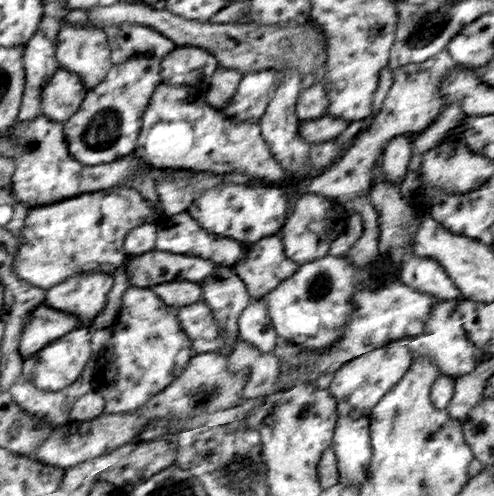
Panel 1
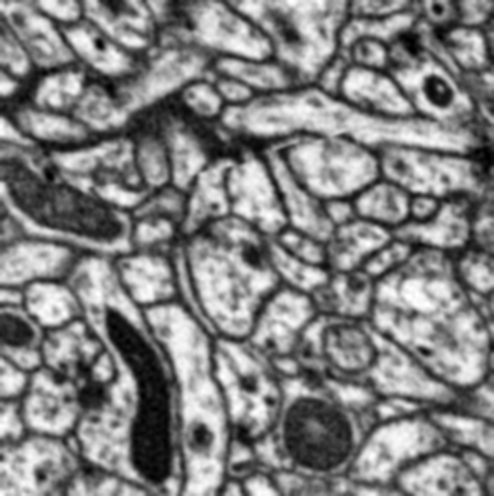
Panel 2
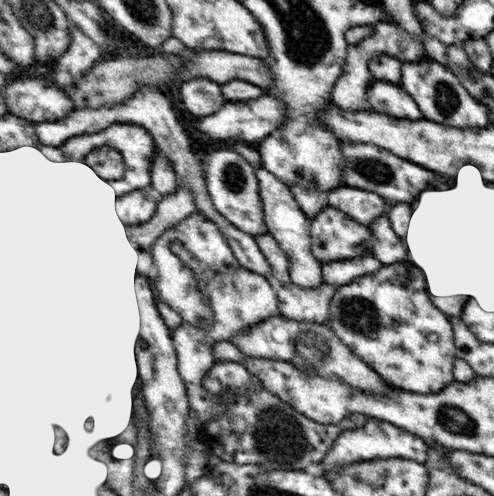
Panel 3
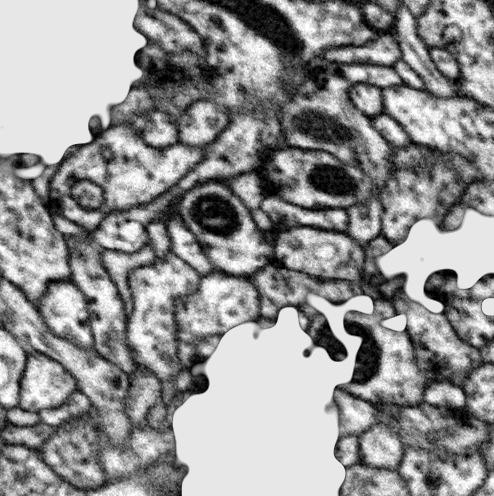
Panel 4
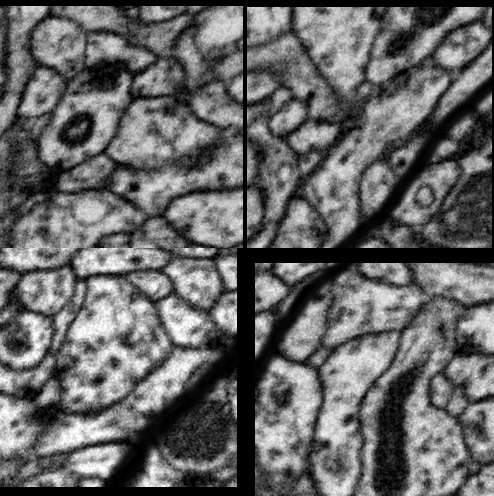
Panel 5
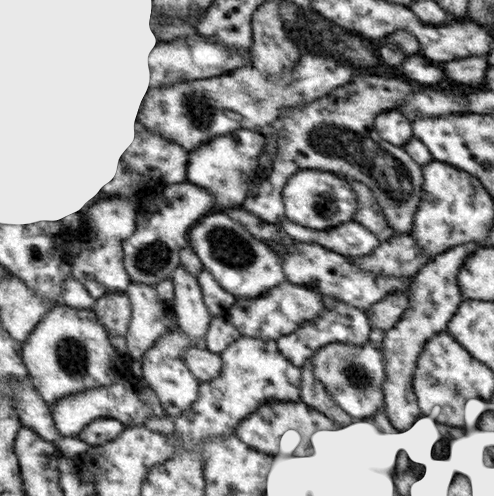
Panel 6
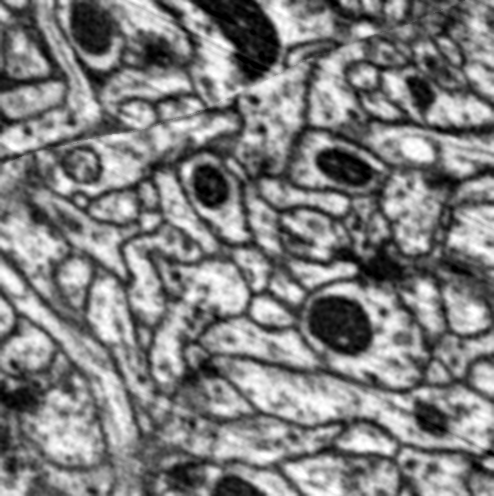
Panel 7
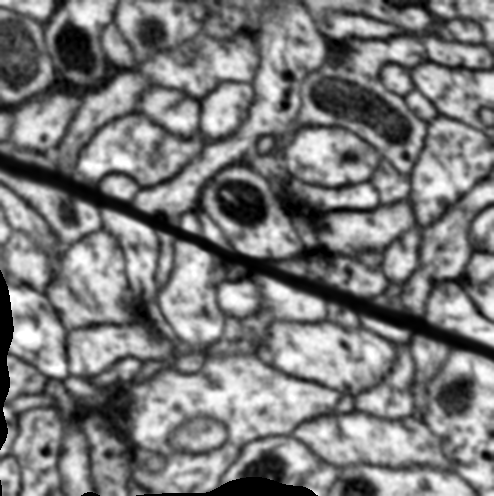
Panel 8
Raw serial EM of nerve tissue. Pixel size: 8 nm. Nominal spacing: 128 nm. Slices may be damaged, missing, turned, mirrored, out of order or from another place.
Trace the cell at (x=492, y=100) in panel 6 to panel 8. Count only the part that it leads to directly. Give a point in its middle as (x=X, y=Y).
(x=452, y=55)

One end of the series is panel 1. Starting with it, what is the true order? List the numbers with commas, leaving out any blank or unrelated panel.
1, 5, 2, 3, 7, 4, 8, 6

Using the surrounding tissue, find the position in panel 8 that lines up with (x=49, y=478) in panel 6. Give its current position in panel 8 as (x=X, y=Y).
(x=71, y=425)

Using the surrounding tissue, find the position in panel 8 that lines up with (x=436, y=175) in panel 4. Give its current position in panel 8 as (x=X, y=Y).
(x=463, y=148)

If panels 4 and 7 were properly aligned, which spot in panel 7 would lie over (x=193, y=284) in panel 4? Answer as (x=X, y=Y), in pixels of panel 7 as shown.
(x=189, y=259)

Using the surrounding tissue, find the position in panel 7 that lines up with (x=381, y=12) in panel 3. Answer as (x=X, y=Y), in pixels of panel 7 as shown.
(x=325, y=27)

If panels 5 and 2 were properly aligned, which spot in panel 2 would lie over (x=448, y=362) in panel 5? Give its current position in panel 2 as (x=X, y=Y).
(x=93, y=333)

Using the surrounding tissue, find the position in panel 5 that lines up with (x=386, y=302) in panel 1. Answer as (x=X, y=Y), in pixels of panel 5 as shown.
(x=348, y=299)

